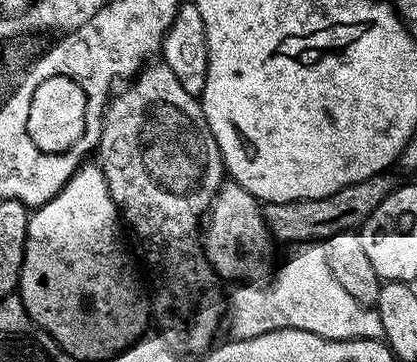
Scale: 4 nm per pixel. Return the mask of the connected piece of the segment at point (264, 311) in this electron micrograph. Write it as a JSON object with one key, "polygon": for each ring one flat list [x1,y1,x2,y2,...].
{"polygon":[[302,244,290,254,290,259,277,267,276,273,262,285,238,284,228,294,228,330,231,339,242,339,263,336,277,329,303,329,304,332,315,333,316,336,326,337,328,340,348,341,357,338,379,341,384,339,384,324,380,324,377,309,361,306,344,287,332,276,332,268,328,268,326,247,322,244]]}

